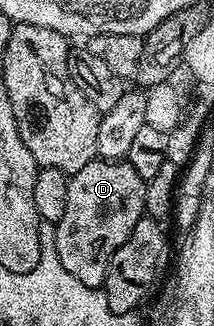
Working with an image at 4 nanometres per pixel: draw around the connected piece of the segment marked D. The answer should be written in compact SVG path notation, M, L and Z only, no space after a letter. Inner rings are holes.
M97 159L82 167L82 171L71 174L66 191L66 211L62 219L55 222L56 250L58 259L62 259L62 267L66 267L66 271L70 271L70 275L74 275L78 283L86 283L86 287L91 289L100 289L114 251L118 251L118 247L126 243L130 231L134 231L134 223L138 223L138 219L145 216L145 203L146 183L138 175L138 171L128 165L127 160Z

